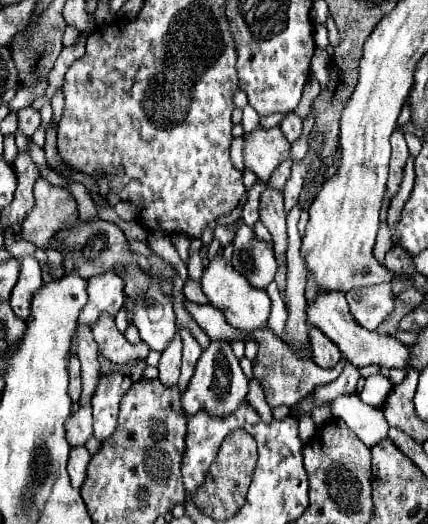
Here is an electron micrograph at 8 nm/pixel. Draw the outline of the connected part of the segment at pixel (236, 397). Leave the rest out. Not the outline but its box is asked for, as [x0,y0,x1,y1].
[182,342,250,418]

